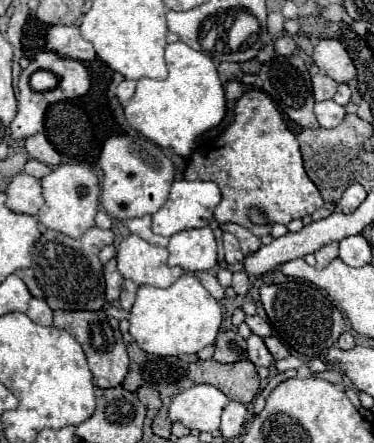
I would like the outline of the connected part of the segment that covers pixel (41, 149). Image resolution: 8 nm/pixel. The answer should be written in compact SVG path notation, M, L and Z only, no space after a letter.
M43 133L27 137L25 139L25 149L27 149L29 157L33 157L37 161L43 161L43 163L47 163L51 167L61 163L61 155L49 145L49 141L47 141L47 137Z

